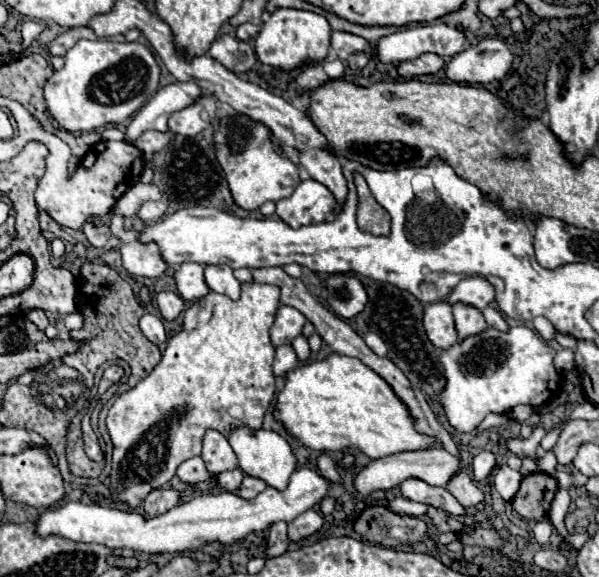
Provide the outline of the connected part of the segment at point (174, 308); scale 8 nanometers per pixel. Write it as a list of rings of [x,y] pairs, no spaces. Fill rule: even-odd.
[[[162,291],[162,293],[156,295],[156,299],[158,299],[160,313],[162,313],[162,317],[164,317],[166,321],[174,321],[174,319],[176,319],[180,313],[184,313],[184,309],[186,309],[182,297],[176,295],[176,293],[172,293],[172,291]]]

